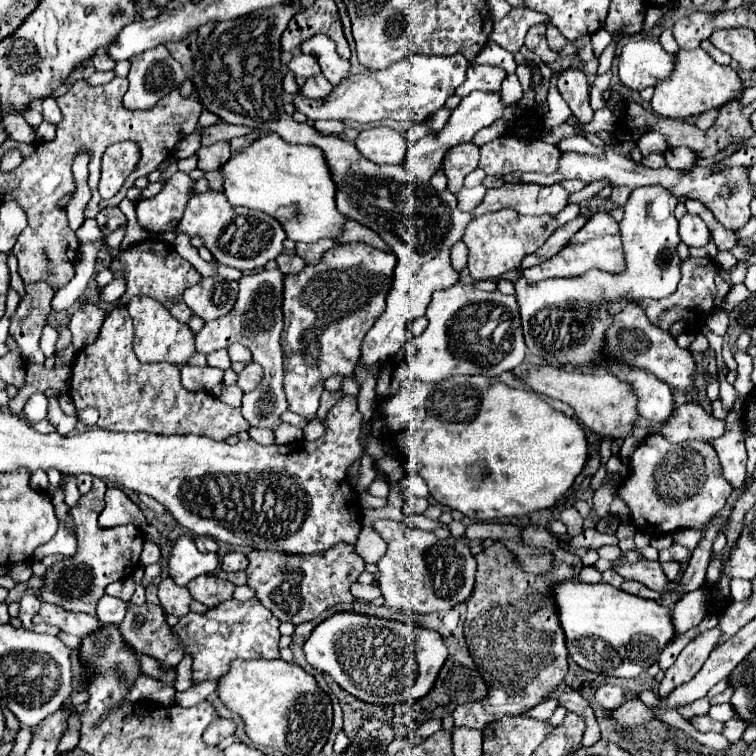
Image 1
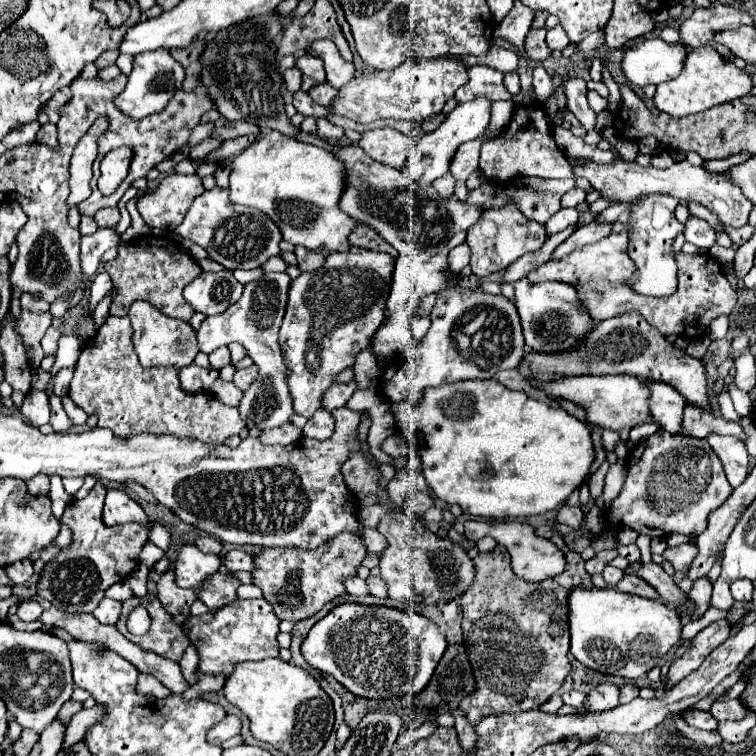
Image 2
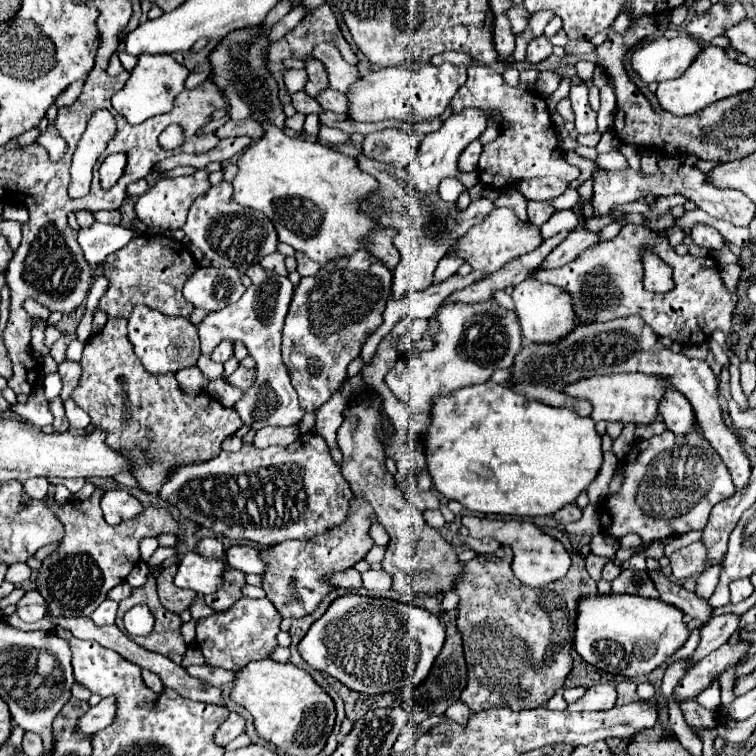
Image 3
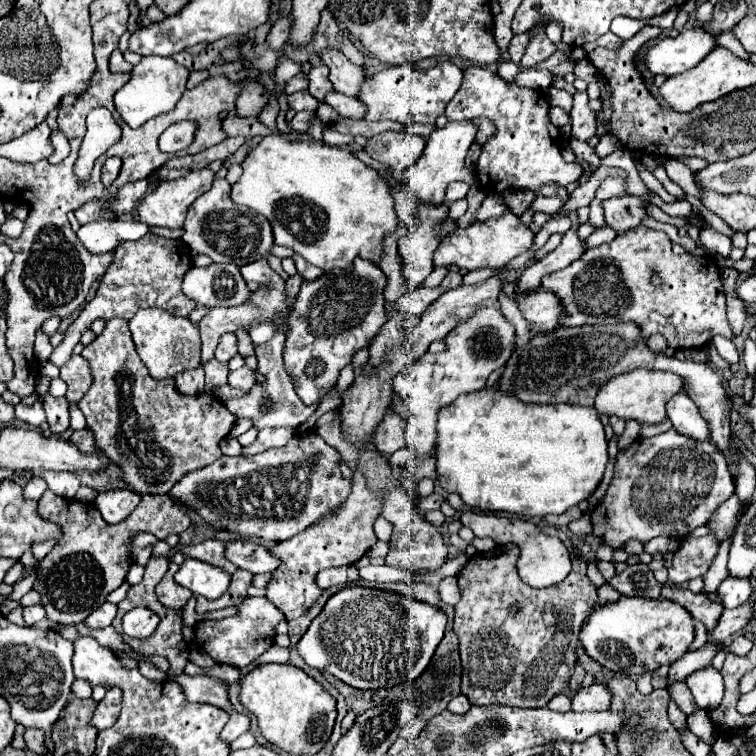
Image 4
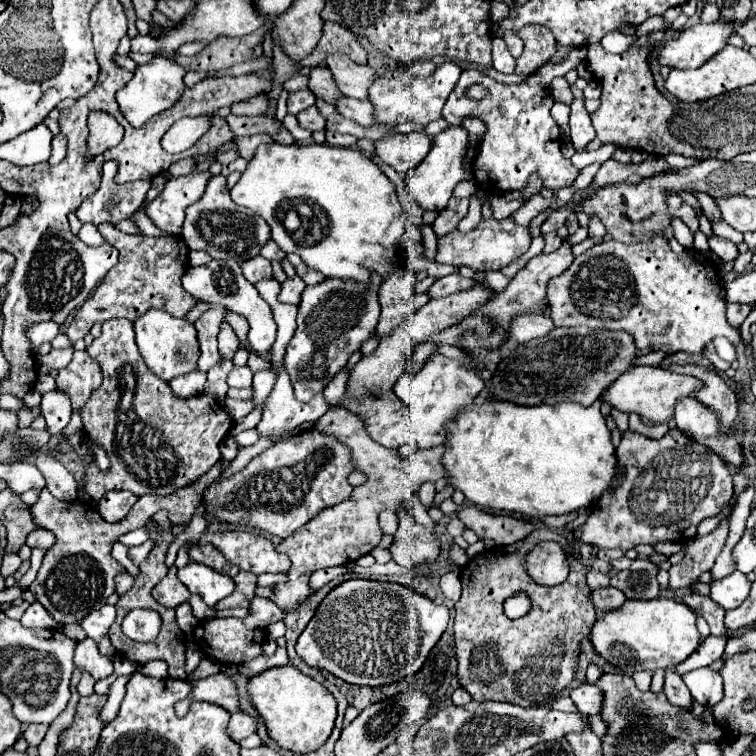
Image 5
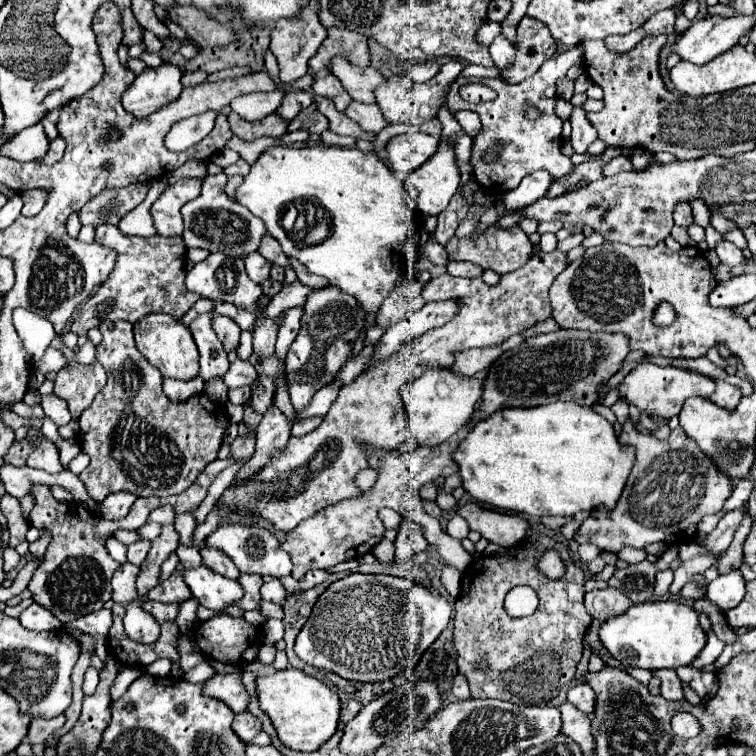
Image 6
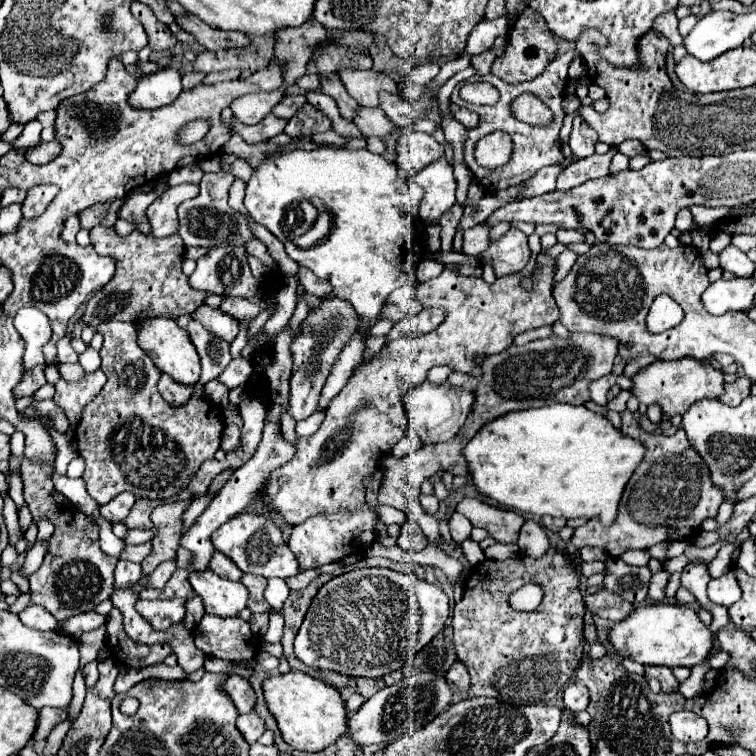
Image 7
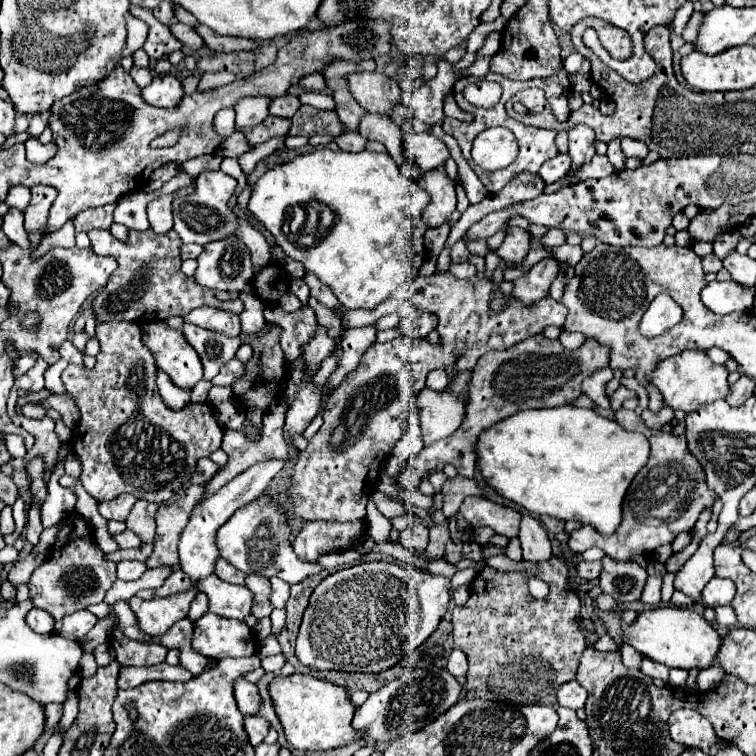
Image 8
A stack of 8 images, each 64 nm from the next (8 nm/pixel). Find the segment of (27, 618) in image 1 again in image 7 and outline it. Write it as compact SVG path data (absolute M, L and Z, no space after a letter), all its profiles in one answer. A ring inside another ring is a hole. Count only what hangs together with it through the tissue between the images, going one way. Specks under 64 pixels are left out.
M30 604L18 616L24 626L34 630L54 630L58 626L58 620L50 612L46 612L42 606L36 606L36 604Z

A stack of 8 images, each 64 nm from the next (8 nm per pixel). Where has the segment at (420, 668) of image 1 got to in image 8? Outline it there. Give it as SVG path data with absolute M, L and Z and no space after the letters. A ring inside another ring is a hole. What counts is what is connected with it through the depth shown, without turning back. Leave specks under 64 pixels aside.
M364 562L334 572L318 584L304 612L296 638L296 658L316 670L342 670L378 674L396 666L404 654L416 650L438 628L448 610L448 584L444 576L428 574L418 568L402 568L388 562Z

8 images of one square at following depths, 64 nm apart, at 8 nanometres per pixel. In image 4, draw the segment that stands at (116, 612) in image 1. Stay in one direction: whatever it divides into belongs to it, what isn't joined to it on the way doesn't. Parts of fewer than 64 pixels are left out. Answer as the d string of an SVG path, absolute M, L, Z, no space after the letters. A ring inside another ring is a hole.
M104 602L98 610L94 610L88 618L86 618L86 624L90 628L106 628L112 624L116 616L116 604L110 604L110 602Z

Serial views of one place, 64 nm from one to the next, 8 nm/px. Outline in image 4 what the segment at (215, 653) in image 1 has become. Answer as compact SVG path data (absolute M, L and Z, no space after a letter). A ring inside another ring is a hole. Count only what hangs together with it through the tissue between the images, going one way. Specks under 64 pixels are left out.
M246 598L244 604L238 606L238 612L234 616L198 622L196 640L214 662L242 668L254 662L274 644L274 632L280 620L284 620L284 614L268 598Z

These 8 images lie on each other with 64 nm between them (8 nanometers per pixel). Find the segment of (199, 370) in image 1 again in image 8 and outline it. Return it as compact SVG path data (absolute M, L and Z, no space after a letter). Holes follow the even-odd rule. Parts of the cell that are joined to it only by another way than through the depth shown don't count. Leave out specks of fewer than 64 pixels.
M158 372L158 390L162 400L166 402L168 408L172 410L180 410L190 402L190 390L184 388L176 388L176 384L172 384L172 380L168 380L168 374Z

